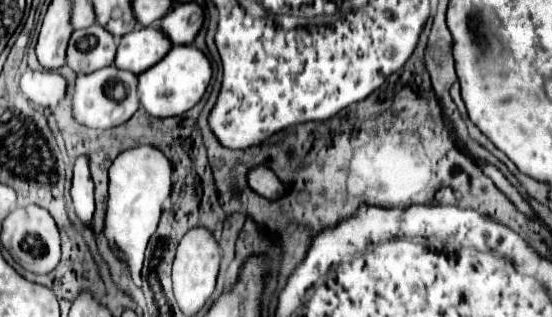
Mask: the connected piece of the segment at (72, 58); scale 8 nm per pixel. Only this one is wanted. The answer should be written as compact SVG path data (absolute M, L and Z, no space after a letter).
M91 25L87 29L73 31L65 61L75 73L91 73L113 65L115 49L117 45L113 35L101 29L101 25Z

